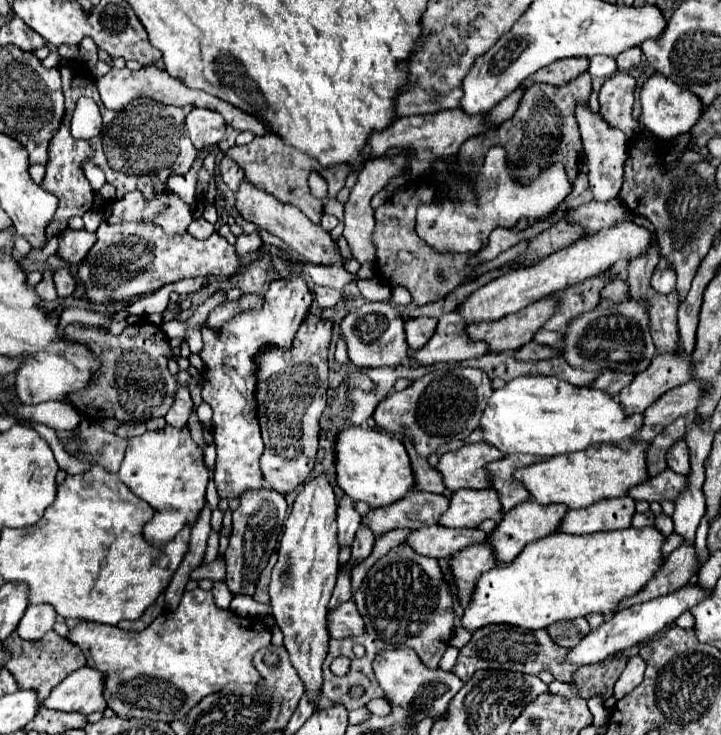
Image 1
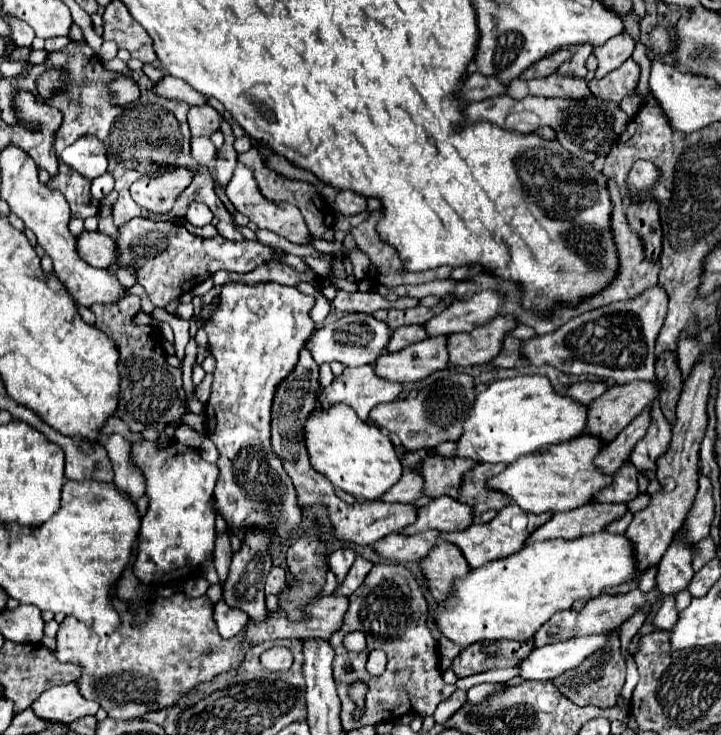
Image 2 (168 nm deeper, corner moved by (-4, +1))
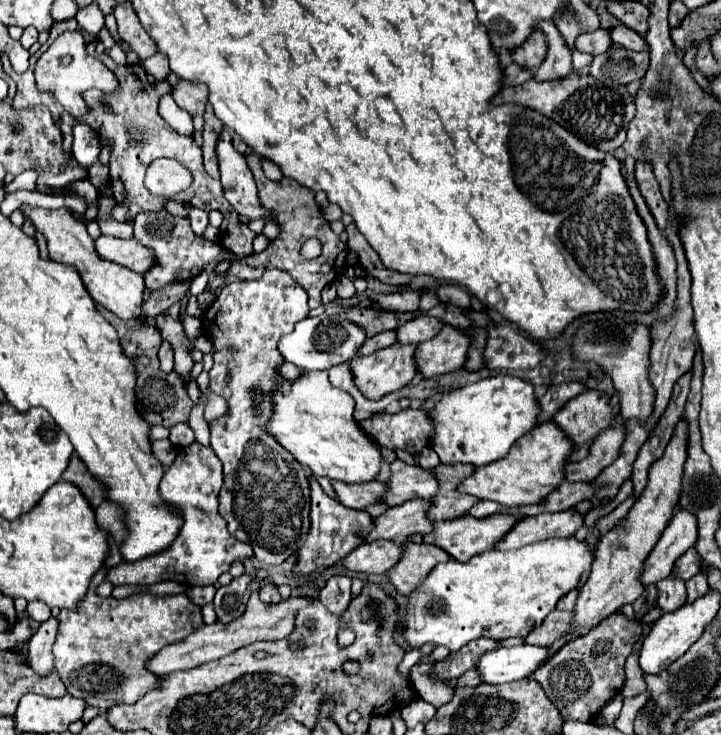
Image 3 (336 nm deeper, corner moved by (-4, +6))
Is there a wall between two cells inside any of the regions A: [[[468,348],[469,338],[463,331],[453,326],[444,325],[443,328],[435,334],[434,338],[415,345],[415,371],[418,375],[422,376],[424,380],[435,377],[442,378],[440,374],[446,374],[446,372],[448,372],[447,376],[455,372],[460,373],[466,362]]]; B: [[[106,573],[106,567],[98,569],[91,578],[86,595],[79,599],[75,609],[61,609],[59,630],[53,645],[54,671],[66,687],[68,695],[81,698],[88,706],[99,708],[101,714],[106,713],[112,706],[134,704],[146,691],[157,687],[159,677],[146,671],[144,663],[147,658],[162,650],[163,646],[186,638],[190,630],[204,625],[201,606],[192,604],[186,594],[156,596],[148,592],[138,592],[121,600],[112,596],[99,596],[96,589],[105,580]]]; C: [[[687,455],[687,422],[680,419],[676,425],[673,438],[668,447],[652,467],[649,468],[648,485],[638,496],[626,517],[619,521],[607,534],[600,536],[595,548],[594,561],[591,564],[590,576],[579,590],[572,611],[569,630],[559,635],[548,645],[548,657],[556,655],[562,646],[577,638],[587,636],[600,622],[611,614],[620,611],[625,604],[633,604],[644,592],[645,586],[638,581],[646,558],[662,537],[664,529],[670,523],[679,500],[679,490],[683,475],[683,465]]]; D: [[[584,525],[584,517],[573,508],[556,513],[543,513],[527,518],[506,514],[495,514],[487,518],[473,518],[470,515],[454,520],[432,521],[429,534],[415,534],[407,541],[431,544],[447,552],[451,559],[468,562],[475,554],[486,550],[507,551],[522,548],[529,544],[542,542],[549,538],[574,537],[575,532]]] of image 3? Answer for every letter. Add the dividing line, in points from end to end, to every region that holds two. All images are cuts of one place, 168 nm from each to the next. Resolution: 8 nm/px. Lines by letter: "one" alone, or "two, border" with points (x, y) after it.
A: one
B: one
C: one
D: two, border (521, 517), (506, 532), (493, 548)

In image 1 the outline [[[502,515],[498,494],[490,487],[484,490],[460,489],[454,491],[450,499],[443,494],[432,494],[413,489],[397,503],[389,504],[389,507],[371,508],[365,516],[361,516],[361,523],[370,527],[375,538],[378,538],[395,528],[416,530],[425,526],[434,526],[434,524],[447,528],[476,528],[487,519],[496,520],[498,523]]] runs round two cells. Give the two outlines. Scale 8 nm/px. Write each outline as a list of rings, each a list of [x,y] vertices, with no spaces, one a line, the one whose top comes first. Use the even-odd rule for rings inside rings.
[[[490,487],[484,490],[460,489],[450,496],[448,510],[440,516],[437,524],[447,528],[476,528],[487,519],[498,523],[502,515],[495,490]]]
[[[413,489],[397,503],[389,504],[389,507],[371,508],[365,516],[361,516],[361,523],[370,527],[375,538],[378,538],[395,528],[416,530],[434,526],[448,506],[449,498],[443,494]]]

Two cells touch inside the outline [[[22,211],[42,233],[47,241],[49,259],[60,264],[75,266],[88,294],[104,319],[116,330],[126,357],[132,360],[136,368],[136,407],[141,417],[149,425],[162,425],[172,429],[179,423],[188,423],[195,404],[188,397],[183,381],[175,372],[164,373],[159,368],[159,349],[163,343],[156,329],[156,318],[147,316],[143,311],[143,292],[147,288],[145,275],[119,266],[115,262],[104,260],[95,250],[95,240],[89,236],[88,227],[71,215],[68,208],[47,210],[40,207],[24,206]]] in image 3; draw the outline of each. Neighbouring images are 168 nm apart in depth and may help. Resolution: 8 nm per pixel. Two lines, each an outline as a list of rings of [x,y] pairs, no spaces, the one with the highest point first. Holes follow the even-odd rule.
[[[24,206],[22,211],[25,218],[28,218],[36,227],[36,231],[46,238],[49,259],[60,264],[75,266],[88,294],[97,305],[107,308],[123,321],[140,321],[142,325],[148,324],[156,328],[156,318],[147,316],[143,311],[142,293],[144,288],[147,288],[145,275],[102,259],[95,250],[95,240],[89,236],[87,225],[77,221],[77,218],[71,215],[71,210],[68,208],[47,210]]]
[[[97,305],[97,310],[116,330],[126,357],[132,360],[136,368],[136,407],[145,422],[149,425],[162,425],[168,429],[179,423],[188,423],[195,404],[188,397],[186,388],[182,385],[183,381],[175,375],[175,372],[164,373],[159,368],[159,349],[163,338],[158,330],[148,324],[142,325],[140,321],[123,321],[102,305]]]

